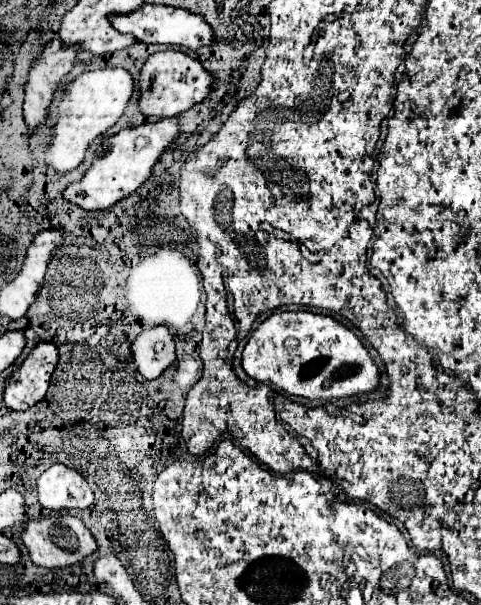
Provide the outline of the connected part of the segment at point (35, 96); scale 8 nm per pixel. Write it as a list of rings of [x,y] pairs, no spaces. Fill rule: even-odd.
[[[53,40],[39,56],[29,72],[29,82],[25,84],[25,124],[31,134],[45,124],[47,108],[53,94],[65,74],[71,72],[81,46],[69,46],[61,40]]]

